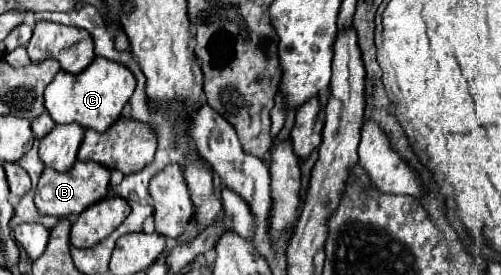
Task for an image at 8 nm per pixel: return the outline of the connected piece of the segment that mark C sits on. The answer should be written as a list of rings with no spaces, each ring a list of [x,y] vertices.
[[[97,56],[79,74],[69,74],[61,70],[55,76],[55,80],[45,88],[45,108],[55,120],[55,124],[77,122],[83,128],[105,132],[121,116],[121,110],[129,102],[133,90],[135,90],[135,76],[129,72],[127,66]]]

